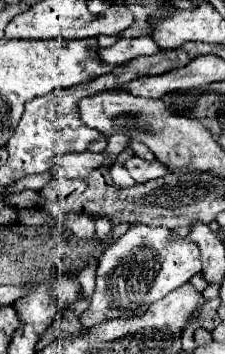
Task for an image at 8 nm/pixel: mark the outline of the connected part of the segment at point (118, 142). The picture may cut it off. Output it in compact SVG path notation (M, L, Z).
M112 135L108 139L108 147L106 147L106 155L108 155L108 165L104 165L102 169L108 169L112 165L112 161L120 155L120 151L130 143L130 137L124 137L124 135Z

